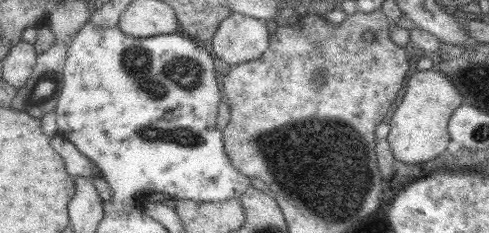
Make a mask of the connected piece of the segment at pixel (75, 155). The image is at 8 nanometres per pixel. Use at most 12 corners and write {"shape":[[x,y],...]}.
{"shape":[[57,132],[52,148],[72,176],[100,177],[100,170]]}

